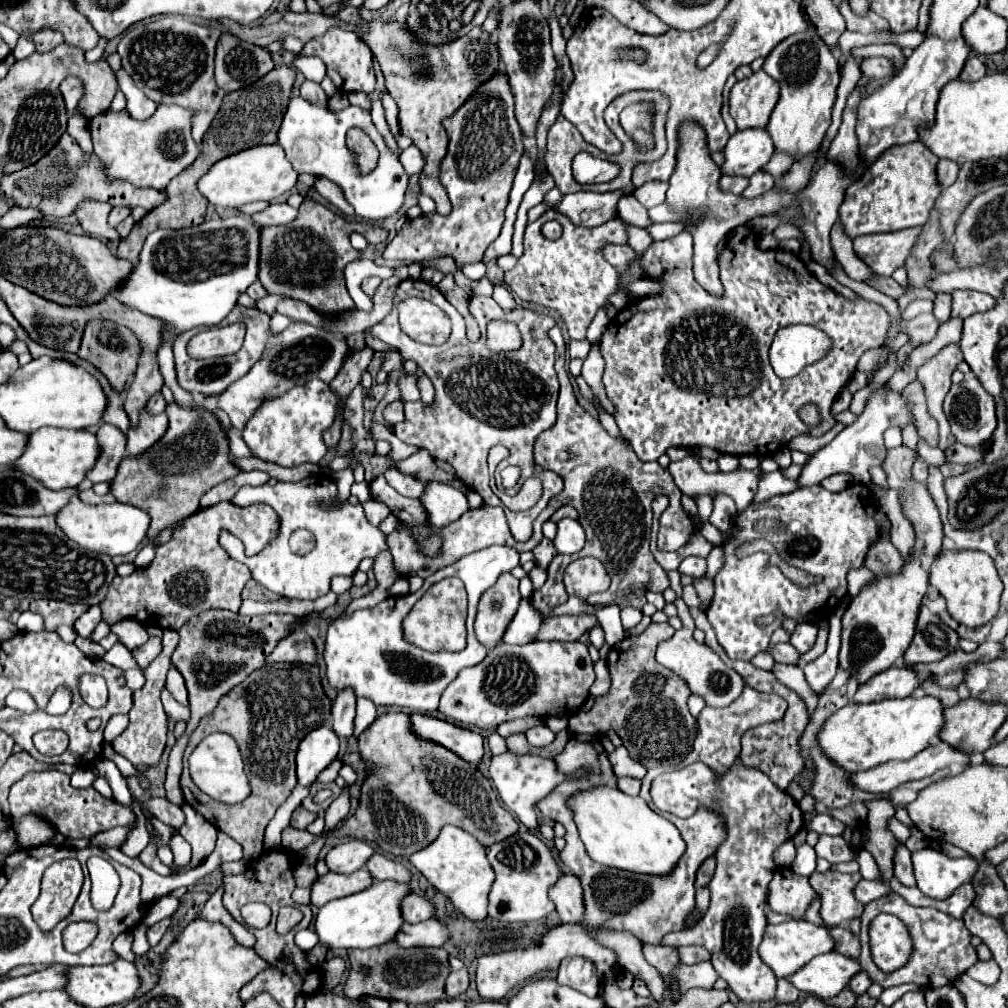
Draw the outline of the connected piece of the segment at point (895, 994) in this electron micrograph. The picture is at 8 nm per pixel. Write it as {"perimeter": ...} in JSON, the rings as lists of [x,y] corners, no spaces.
{"perimeter":[[[901,984],[901,986],[893,986],[893,988],[887,988],[883,990],[883,994],[879,996],[879,1000],[885,1004],[885,1006],[891,1006],[895,1000],[899,1000],[905,992],[909,990],[923,990],[923,986],[917,986],[917,984]]]}

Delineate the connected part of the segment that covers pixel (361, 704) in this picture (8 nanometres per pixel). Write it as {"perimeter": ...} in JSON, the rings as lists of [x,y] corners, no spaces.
{"perimeter":[[[357,698],[357,716],[355,716],[355,732],[353,736],[361,736],[363,730],[369,728],[369,724],[373,724],[377,718],[377,708],[371,700],[367,698]]]}

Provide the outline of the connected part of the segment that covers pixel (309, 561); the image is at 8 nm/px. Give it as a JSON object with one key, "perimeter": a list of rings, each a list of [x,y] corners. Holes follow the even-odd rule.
{"perimeter":[[[313,474],[297,484],[279,482],[275,486],[245,486],[237,492],[231,500],[233,504],[269,504],[279,516],[279,530],[277,536],[255,556],[245,556],[243,542],[227,530],[223,530],[219,537],[221,546],[239,562],[249,566],[251,576],[263,584],[267,590],[277,592],[285,598],[299,598],[299,600],[317,600],[329,592],[329,582],[337,574],[353,574],[363,558],[375,558],[379,552],[387,550],[385,534],[371,526],[365,518],[363,506],[345,504],[337,510],[325,510],[321,504],[329,504],[337,494],[337,486],[329,476]],[[307,530],[311,534],[311,544],[307,550],[295,552],[289,544],[293,532]]]}

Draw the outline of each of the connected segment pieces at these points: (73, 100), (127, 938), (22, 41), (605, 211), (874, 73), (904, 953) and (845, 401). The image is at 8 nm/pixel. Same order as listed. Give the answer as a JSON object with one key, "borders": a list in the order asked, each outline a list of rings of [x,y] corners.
{"borders":[[[[67,78],[61,82],[61,94],[63,94],[63,100],[65,100],[65,106],[67,106],[67,114],[73,116],[81,96],[83,96],[83,84],[77,80],[77,78]]],[[[123,932],[113,942],[113,949],[116,953],[127,961],[133,961],[133,952],[131,952],[131,942],[133,942],[133,934],[131,932]]],[[[21,36],[18,40],[17,46],[15,46],[13,56],[15,56],[15,60],[21,60],[21,58],[27,58],[29,54],[33,54],[33,52],[35,52],[33,42],[31,42],[27,36]]],[[[615,190],[605,194],[575,192],[575,194],[567,194],[563,202],[557,206],[557,210],[569,216],[575,226],[595,228],[619,216],[617,204],[627,194],[633,194],[633,190]]],[[[863,58],[863,60],[857,60],[861,72],[869,78],[883,78],[883,76],[889,76],[893,66],[891,66],[891,60],[887,58]]],[[[879,914],[869,926],[869,936],[873,962],[881,970],[897,970],[907,962],[911,954],[911,938],[907,934],[907,928],[897,922],[895,916]]],[[[841,391],[835,400],[835,404],[833,404],[833,416],[839,414],[839,412],[843,412],[843,410],[847,410],[852,398],[853,395],[849,391]]]]}

